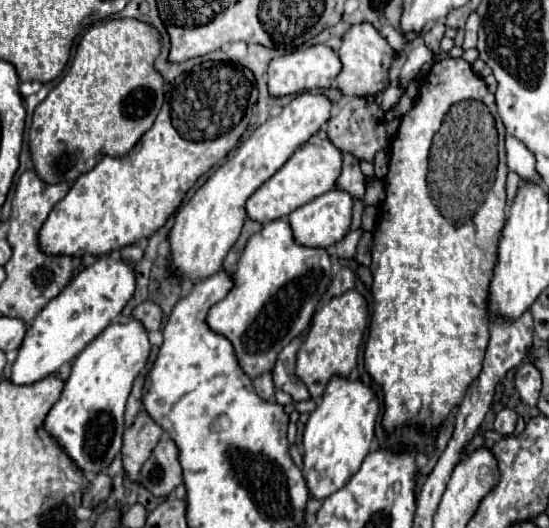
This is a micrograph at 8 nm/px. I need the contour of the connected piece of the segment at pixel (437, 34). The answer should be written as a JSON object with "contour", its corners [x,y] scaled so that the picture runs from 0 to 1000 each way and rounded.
{"contour":[[[796,40],[774,66],[770,66],[770,78],[774,78],[774,85],[789,97],[789,104],[796,108],[800,100],[803,100],[803,93],[800,93],[800,78],[807,74],[807,66],[811,66],[811,47],[803,44],[803,40]]]}

